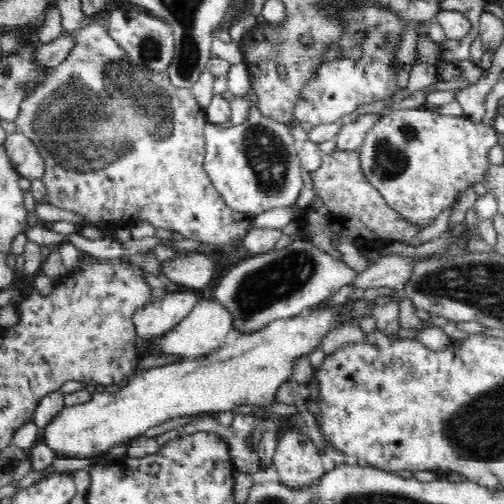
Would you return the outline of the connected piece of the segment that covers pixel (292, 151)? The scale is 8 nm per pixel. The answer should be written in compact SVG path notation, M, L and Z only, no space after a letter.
M252 83L248 91L248 101L251 104L251 110L248 121L244 124L232 126L232 128L219 128L211 123L205 126L205 152L201 170L208 175L210 183L214 184L219 195L231 210L254 218L254 214L262 214L272 208L294 206L304 187L304 182L300 159L298 159L298 146L290 134L290 126L274 121L270 117L264 117L264 114L260 113Z

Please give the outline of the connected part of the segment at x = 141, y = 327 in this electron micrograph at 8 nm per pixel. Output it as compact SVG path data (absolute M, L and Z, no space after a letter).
M168 292L162 300L149 302L132 315L136 337L161 336L192 312L198 298L190 292Z

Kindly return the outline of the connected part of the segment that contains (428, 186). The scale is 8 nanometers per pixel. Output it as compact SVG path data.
M396 108L384 114L384 117L368 130L359 148L361 154L357 158L357 166L360 166L361 174L364 174L370 187L383 198L389 210L396 211L401 220L408 218L420 226L426 226L434 223L444 209L456 204L461 193L474 188L476 183L485 184L485 172L490 166L488 151L500 143L501 135L493 127L476 124L466 117L440 115L427 109Z

